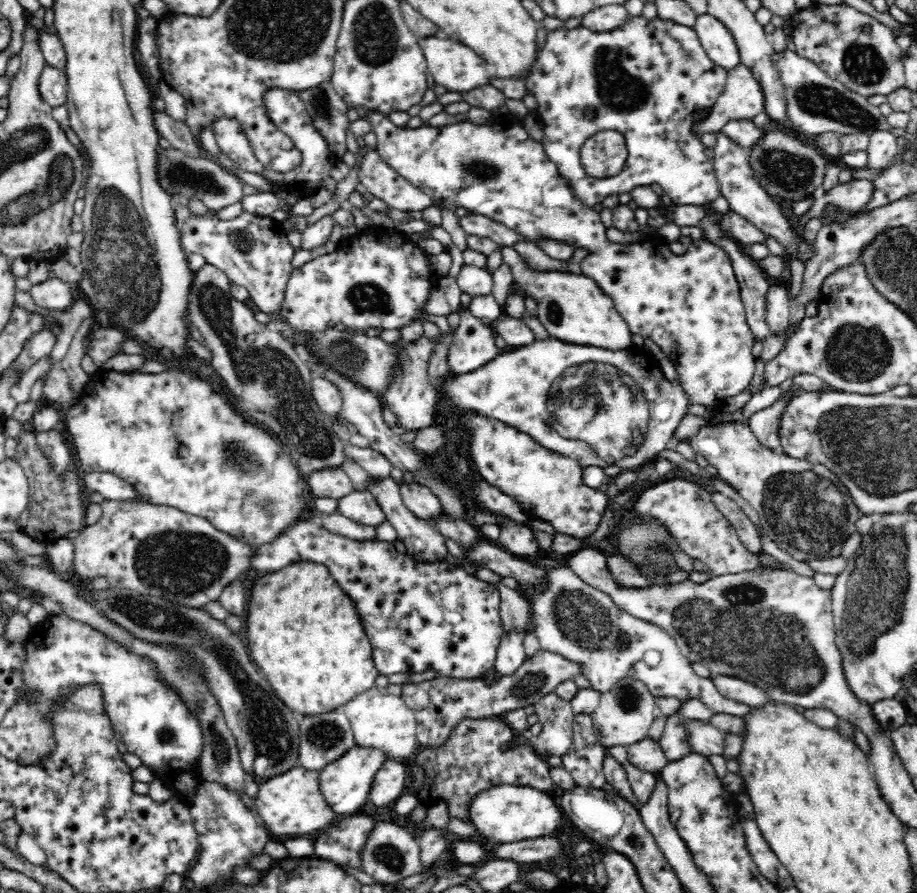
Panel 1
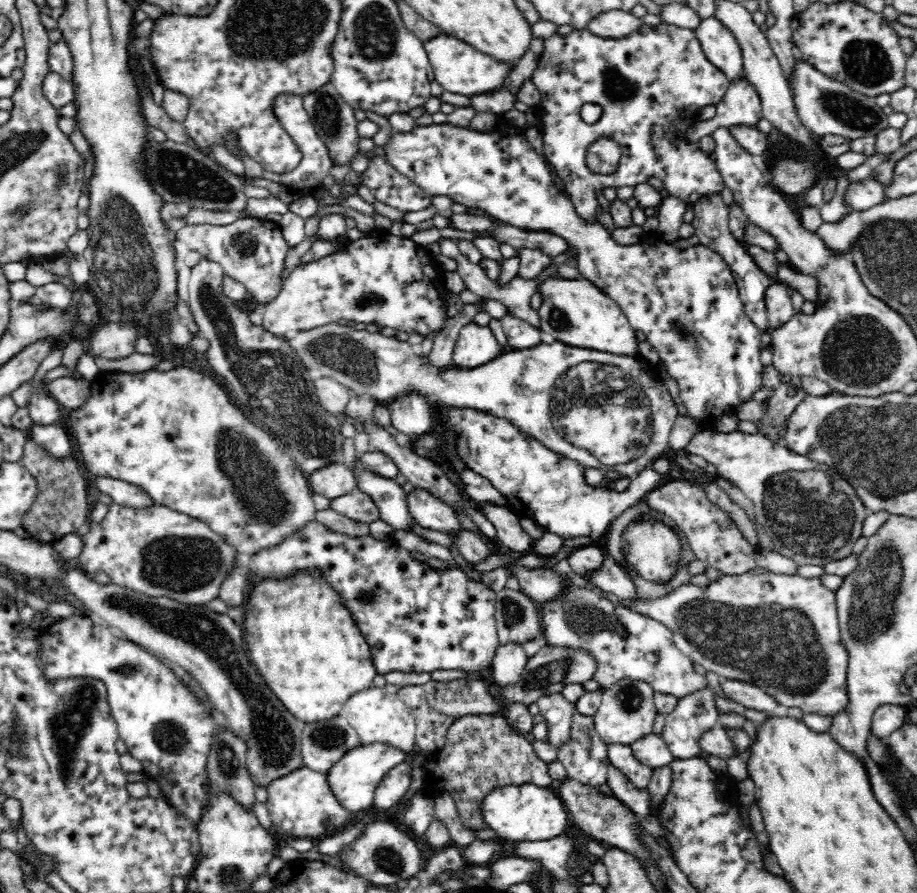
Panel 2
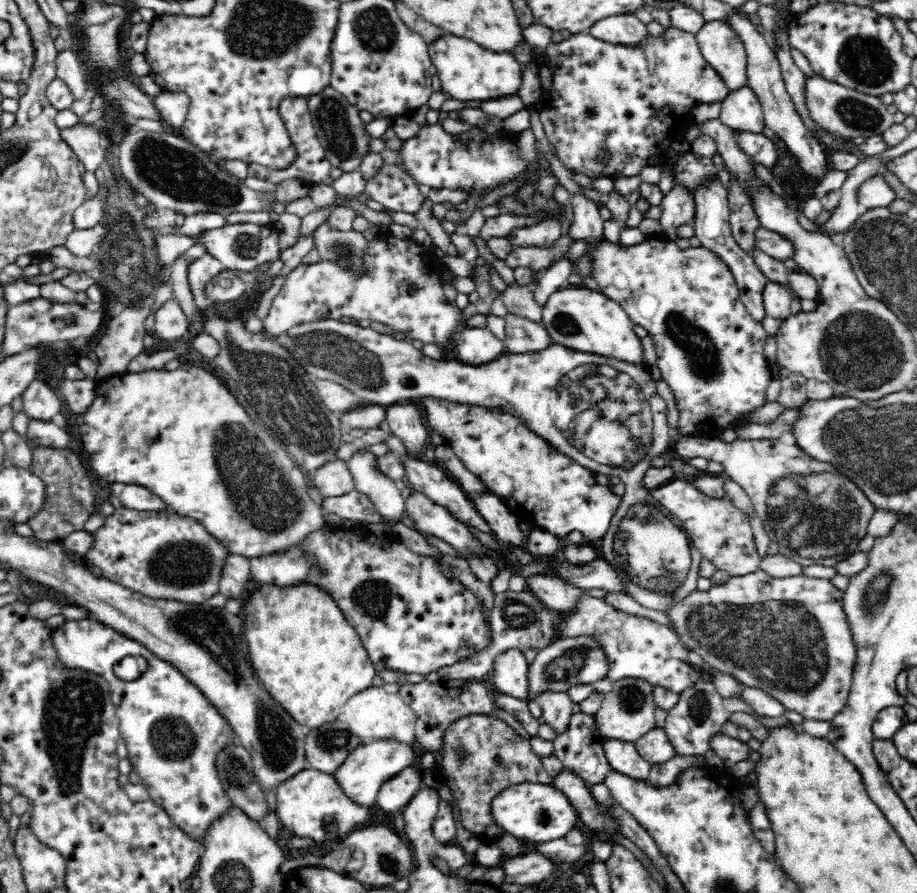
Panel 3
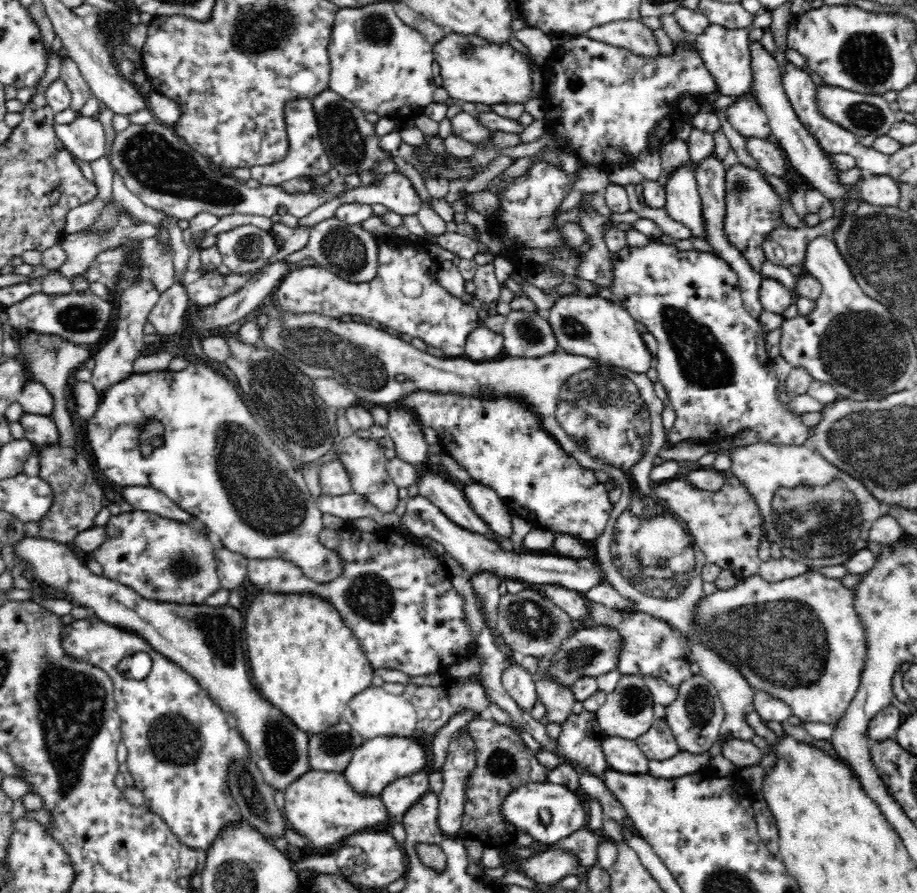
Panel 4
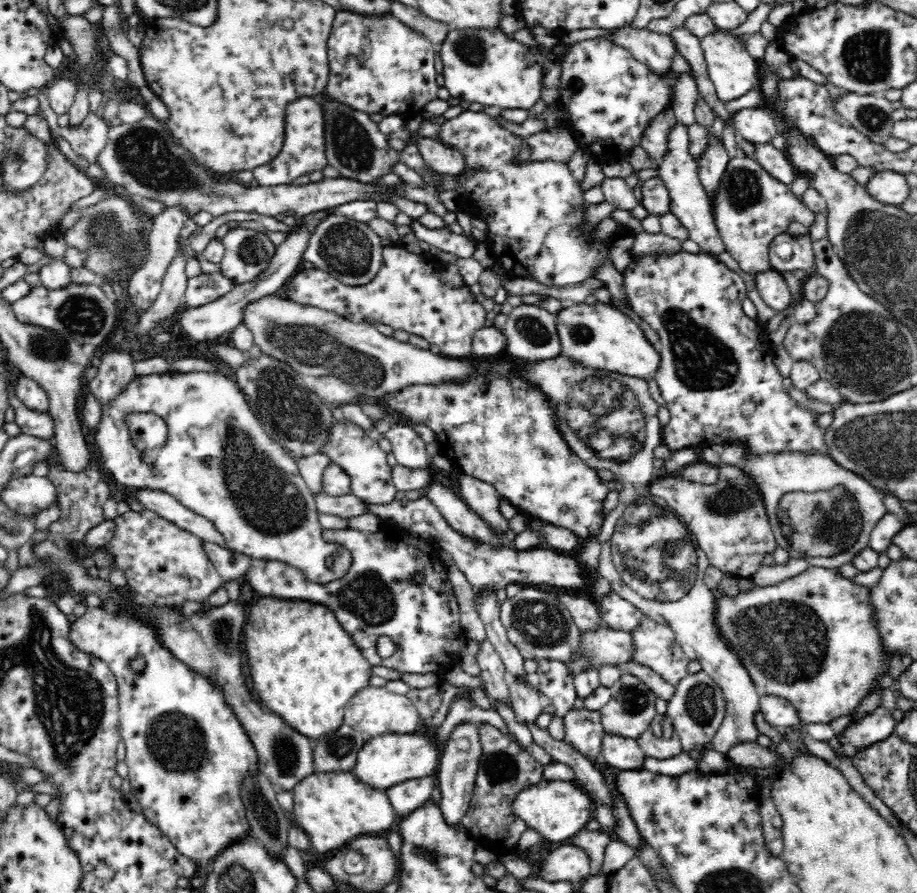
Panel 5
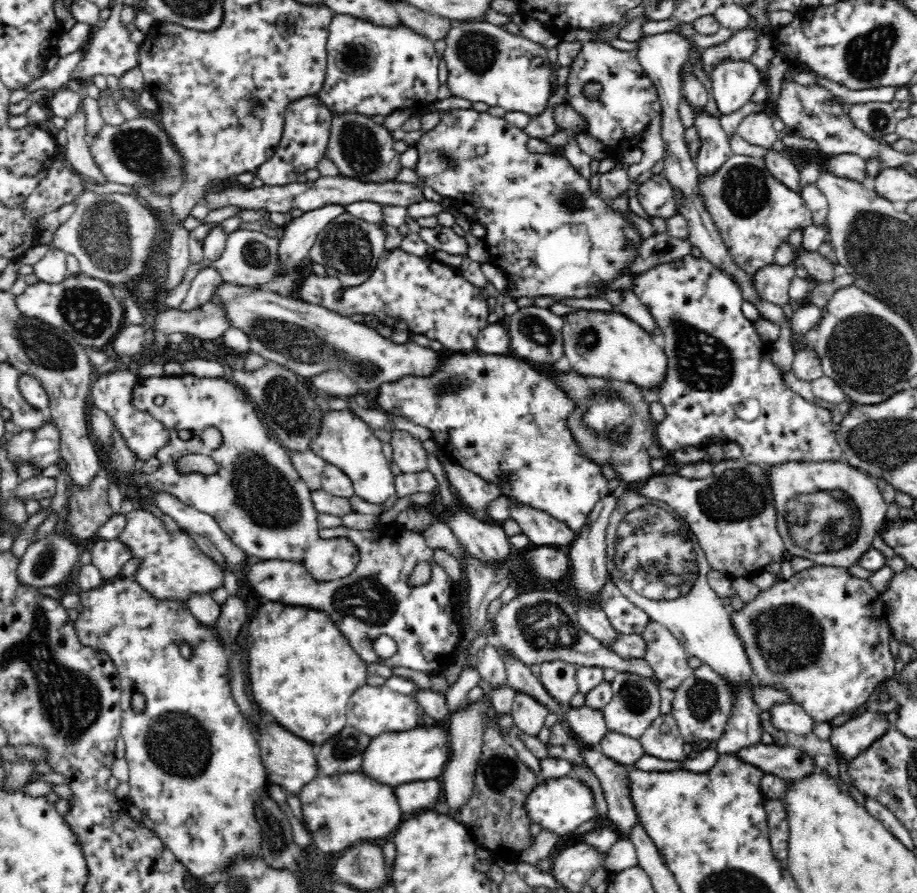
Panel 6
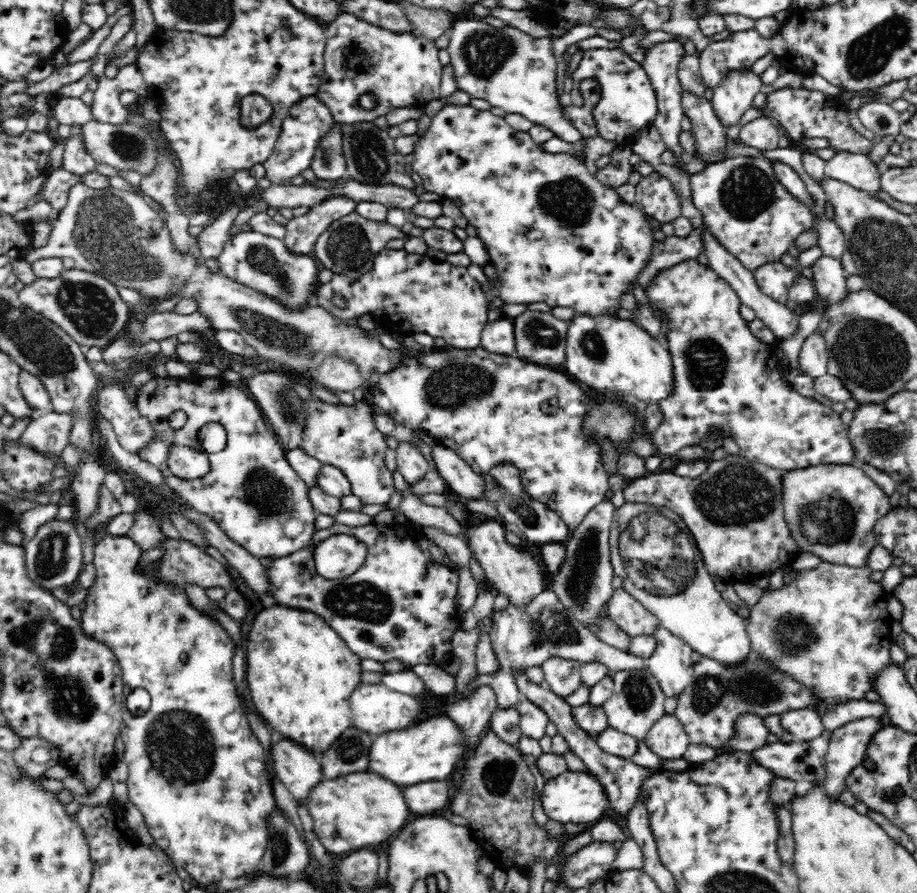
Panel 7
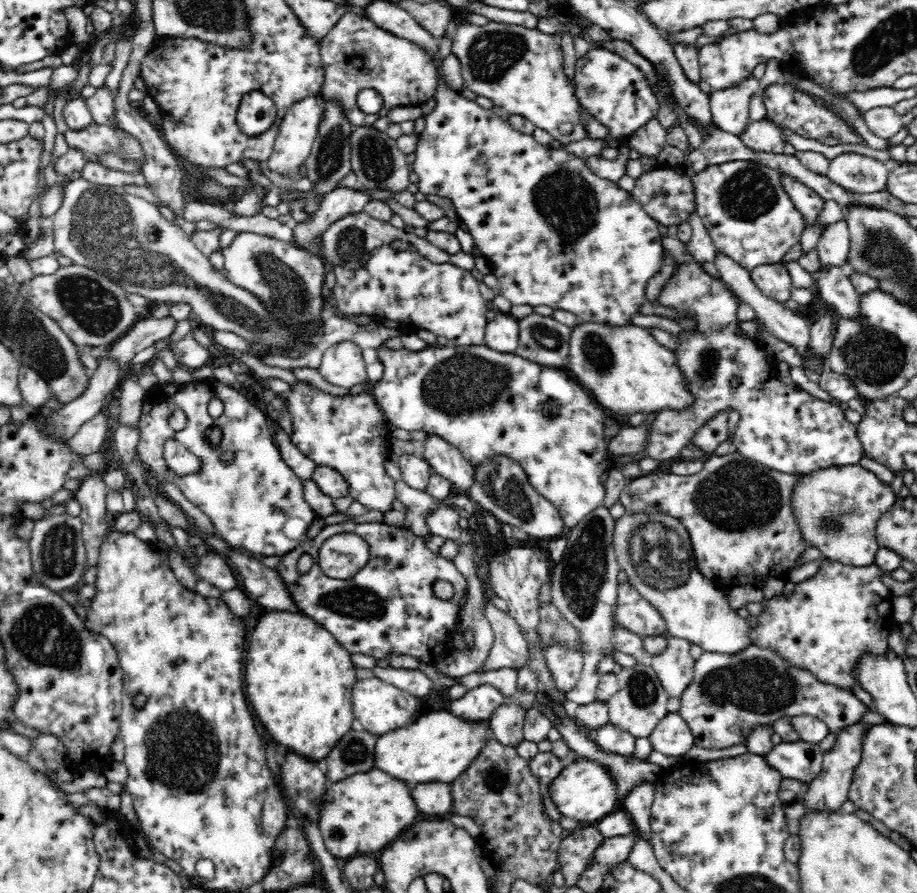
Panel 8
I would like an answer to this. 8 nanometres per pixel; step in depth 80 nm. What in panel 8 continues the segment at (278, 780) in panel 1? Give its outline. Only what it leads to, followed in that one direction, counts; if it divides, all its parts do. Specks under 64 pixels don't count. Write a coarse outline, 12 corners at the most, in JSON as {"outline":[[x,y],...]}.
{"outline":[[376,768],[329,783],[328,852],[379,855],[421,815]]}

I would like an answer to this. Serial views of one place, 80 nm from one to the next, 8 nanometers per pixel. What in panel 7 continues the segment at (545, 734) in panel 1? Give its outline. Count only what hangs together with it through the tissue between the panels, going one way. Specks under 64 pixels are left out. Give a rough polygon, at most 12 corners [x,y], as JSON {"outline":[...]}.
{"outline":[[552,654],[541,668],[551,691],[566,697],[580,686],[582,665]]}

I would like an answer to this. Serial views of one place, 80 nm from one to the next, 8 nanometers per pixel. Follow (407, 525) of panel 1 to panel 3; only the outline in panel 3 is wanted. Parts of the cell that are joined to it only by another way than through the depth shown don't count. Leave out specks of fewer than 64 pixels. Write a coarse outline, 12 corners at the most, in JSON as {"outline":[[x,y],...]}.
{"outline":[[365,448],[346,464],[354,489],[395,524],[405,499]]}

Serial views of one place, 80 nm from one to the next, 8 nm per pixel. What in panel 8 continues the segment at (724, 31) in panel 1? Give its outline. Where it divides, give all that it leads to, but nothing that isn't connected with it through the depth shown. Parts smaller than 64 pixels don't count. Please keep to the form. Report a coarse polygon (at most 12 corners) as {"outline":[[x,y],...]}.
{"outline":[[752,76],[711,90],[713,124],[740,136],[750,122],[748,105],[758,88]]}

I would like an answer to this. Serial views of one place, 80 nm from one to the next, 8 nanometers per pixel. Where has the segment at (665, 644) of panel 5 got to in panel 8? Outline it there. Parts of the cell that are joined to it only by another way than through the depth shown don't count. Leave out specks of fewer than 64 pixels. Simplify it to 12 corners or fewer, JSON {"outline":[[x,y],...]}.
{"outline":[[662,634],[669,646],[651,667],[669,697],[693,680],[690,641]]}

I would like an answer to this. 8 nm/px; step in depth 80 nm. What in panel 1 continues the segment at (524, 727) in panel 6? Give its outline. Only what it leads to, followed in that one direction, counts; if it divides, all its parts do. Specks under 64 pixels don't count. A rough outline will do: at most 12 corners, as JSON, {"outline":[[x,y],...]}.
{"outline":[[523,636],[501,637],[493,666],[511,677],[526,662]]}

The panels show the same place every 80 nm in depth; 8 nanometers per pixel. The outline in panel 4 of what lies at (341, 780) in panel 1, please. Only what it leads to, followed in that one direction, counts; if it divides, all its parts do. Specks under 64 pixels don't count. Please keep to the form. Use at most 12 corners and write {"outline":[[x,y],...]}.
{"outline":[[416,738],[365,739],[344,777],[379,796],[400,778],[429,772]]}

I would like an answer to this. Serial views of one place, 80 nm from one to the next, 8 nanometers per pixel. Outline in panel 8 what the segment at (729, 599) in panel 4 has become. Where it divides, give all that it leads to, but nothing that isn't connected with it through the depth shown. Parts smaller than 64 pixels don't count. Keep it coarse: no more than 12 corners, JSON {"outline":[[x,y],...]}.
{"outline":[[826,559],[750,640],[850,691],[889,646],[877,564]]}

